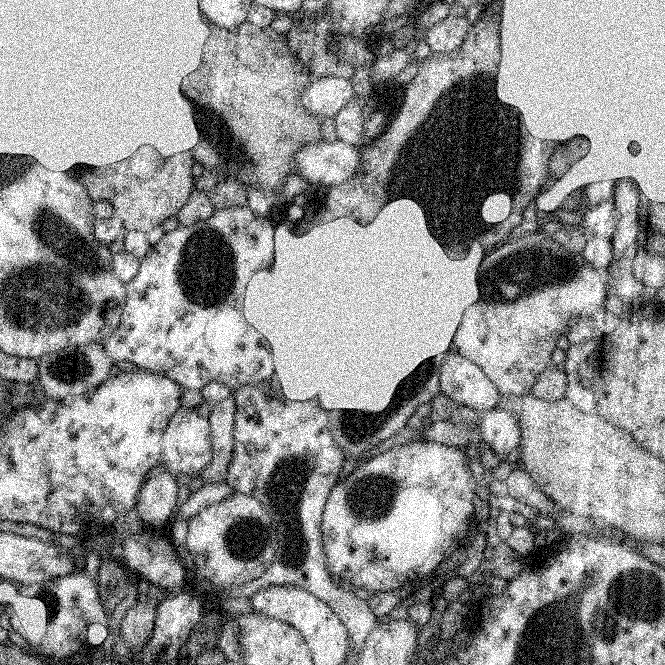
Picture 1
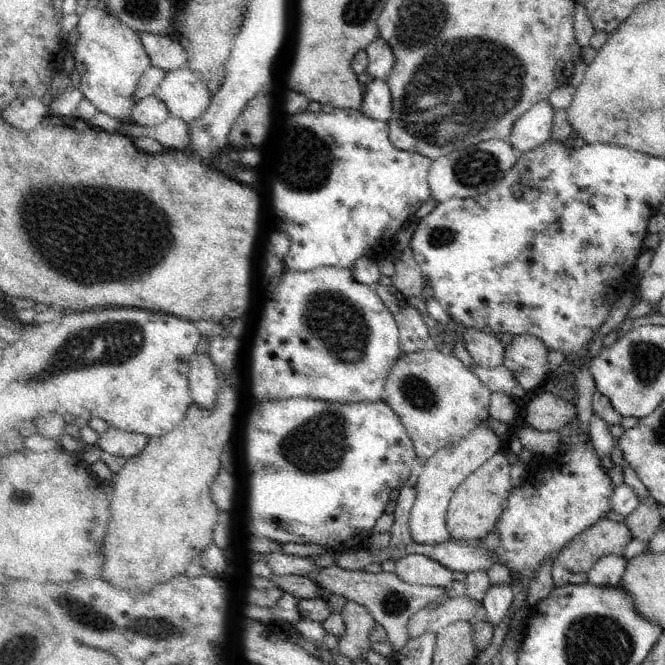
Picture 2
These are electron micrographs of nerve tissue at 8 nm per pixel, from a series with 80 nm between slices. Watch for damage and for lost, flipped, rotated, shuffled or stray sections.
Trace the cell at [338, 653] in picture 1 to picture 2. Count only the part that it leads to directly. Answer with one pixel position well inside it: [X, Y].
[442, 473]

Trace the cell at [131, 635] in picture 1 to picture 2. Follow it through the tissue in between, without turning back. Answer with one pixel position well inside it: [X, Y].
[545, 412]

